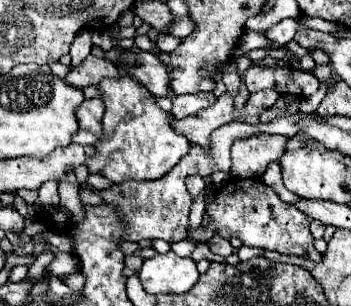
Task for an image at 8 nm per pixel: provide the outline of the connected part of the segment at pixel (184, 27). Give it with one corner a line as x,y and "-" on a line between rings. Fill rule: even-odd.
182,16
182,18
176,18
176,22
172,24
172,30
168,30
168,34
184,38
192,32
192,28
194,28
194,22
188,16

